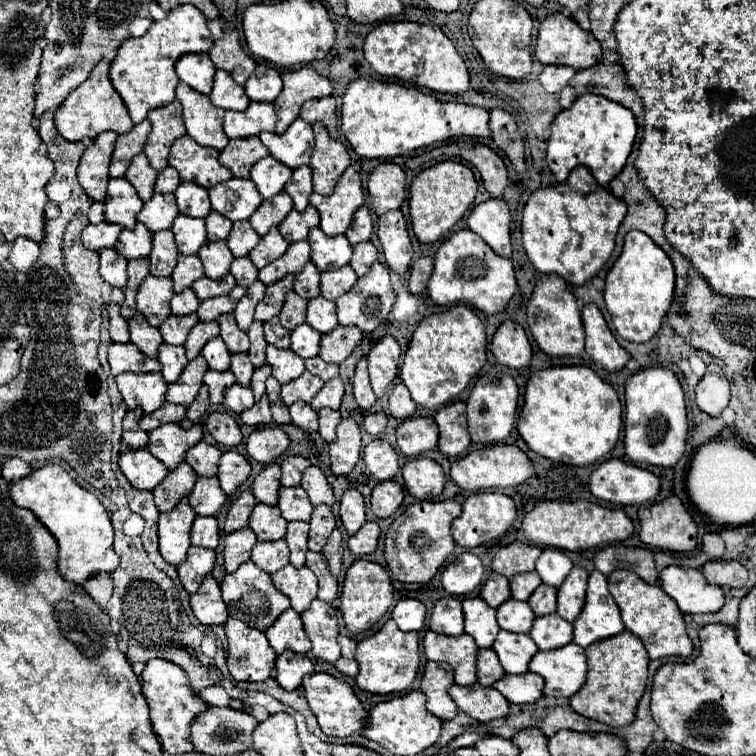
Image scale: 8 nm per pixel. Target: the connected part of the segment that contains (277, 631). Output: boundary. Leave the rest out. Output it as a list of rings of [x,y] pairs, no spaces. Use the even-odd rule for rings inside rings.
[[[288,609],[286,613],[282,613],[278,621],[266,629],[266,637],[278,655],[284,653],[286,649],[294,653],[310,651],[310,639],[306,637],[302,619],[294,609]]]

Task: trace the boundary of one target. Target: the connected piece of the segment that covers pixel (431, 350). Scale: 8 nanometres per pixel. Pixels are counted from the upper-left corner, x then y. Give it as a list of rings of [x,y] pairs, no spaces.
[[[466,305],[450,307],[444,313],[424,317],[416,327],[402,361],[400,379],[416,405],[438,409],[460,395],[486,363],[486,329]]]

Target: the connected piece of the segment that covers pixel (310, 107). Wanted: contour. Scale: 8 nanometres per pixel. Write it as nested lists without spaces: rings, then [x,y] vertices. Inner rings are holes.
[[[334,97],[310,99],[302,105],[300,117],[308,123],[324,123],[328,133],[338,139],[338,123],[336,123],[336,101]]]

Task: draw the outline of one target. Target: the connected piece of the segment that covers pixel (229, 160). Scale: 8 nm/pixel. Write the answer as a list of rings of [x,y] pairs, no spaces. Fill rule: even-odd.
[[[246,137],[246,139],[232,139],[226,149],[220,151],[220,163],[228,167],[234,177],[246,179],[250,175],[250,169],[256,161],[270,155],[264,143],[258,137]]]

